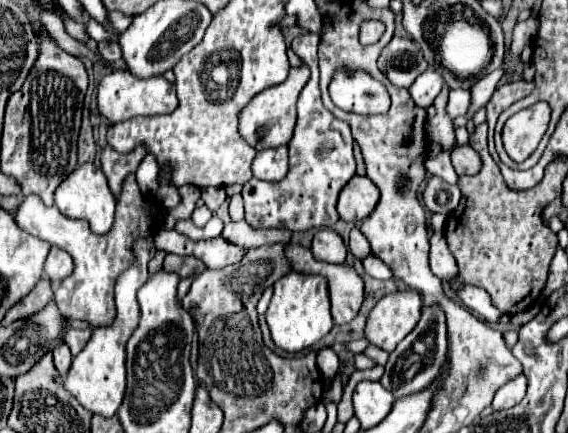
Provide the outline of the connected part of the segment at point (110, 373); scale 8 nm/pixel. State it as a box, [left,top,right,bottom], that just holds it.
[64,237,156,417]

